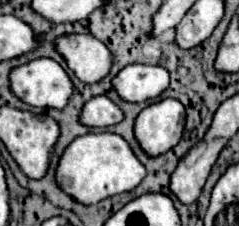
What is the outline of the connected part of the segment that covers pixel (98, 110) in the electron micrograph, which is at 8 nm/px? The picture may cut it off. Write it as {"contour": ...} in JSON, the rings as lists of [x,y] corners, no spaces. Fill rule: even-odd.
{"contour":[[[94,96],[90,98],[80,112],[80,120],[84,126],[108,128],[118,124],[124,118],[122,110],[108,98],[108,96]]]}

